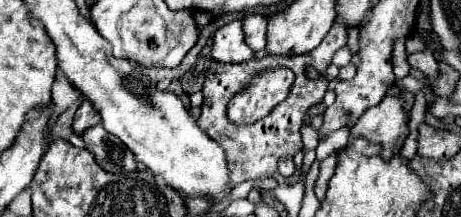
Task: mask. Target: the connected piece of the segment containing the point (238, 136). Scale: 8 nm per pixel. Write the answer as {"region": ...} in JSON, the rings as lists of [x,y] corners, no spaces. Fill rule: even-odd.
{"region":[[[336,22],[330,28],[330,32],[324,36],[324,40],[308,54],[302,54],[302,56],[264,56],[262,60],[248,60],[248,62],[240,62],[240,64],[220,64],[220,62],[210,64],[210,68],[206,70],[206,80],[204,80],[204,90],[202,90],[204,104],[202,104],[202,114],[198,118],[198,126],[202,128],[202,132],[206,132],[206,136],[216,140],[224,148],[226,160],[230,164],[230,184],[236,186],[244,180],[260,182],[260,180],[272,178],[272,174],[278,170],[280,156],[294,156],[296,152],[300,152],[304,148],[302,134],[300,134],[300,128],[304,124],[304,112],[310,106],[320,104],[326,90],[328,90],[328,82],[324,78],[310,80],[306,76],[306,68],[312,66],[320,74],[324,74],[324,70],[332,62],[334,52],[338,48],[346,46],[346,36],[348,36],[346,26]],[[270,68],[290,68],[296,74],[290,96],[282,104],[278,104],[270,116],[266,116],[264,120],[260,120],[252,126],[232,124],[226,118],[226,104],[230,102],[230,98],[234,94],[238,94],[240,90],[244,90],[246,84],[252,80],[252,76],[256,76],[258,72],[270,70]]]}

